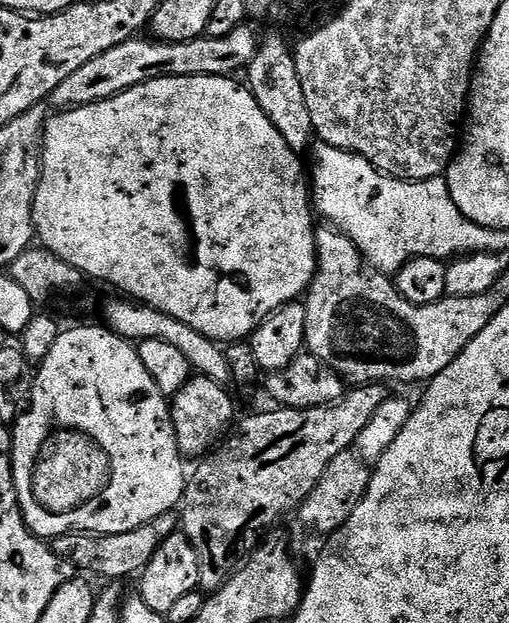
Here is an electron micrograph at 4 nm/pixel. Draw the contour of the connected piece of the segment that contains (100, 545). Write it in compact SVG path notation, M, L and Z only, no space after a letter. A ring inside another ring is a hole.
M175 512L158 515L158 519L150 519L142 527L134 531L126 531L118 535L101 535L98 533L67 533L61 537L51 538L50 544L56 556L63 557L69 565L85 569L88 573L97 573L100 577L132 577L144 572L154 559L154 551L170 539L178 531L178 517Z

